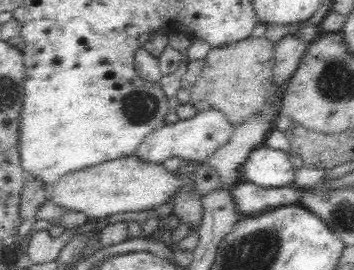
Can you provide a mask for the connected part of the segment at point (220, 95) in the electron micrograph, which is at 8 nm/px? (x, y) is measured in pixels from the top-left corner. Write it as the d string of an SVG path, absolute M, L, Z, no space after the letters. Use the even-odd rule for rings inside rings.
M248 37L238 42L231 42L211 48L204 57L204 66L192 88L189 102L197 112L213 108L225 114L233 126L240 125L252 114L260 112L262 103L268 100L280 103L284 85L275 88L272 81L274 70L275 43L264 37Z

